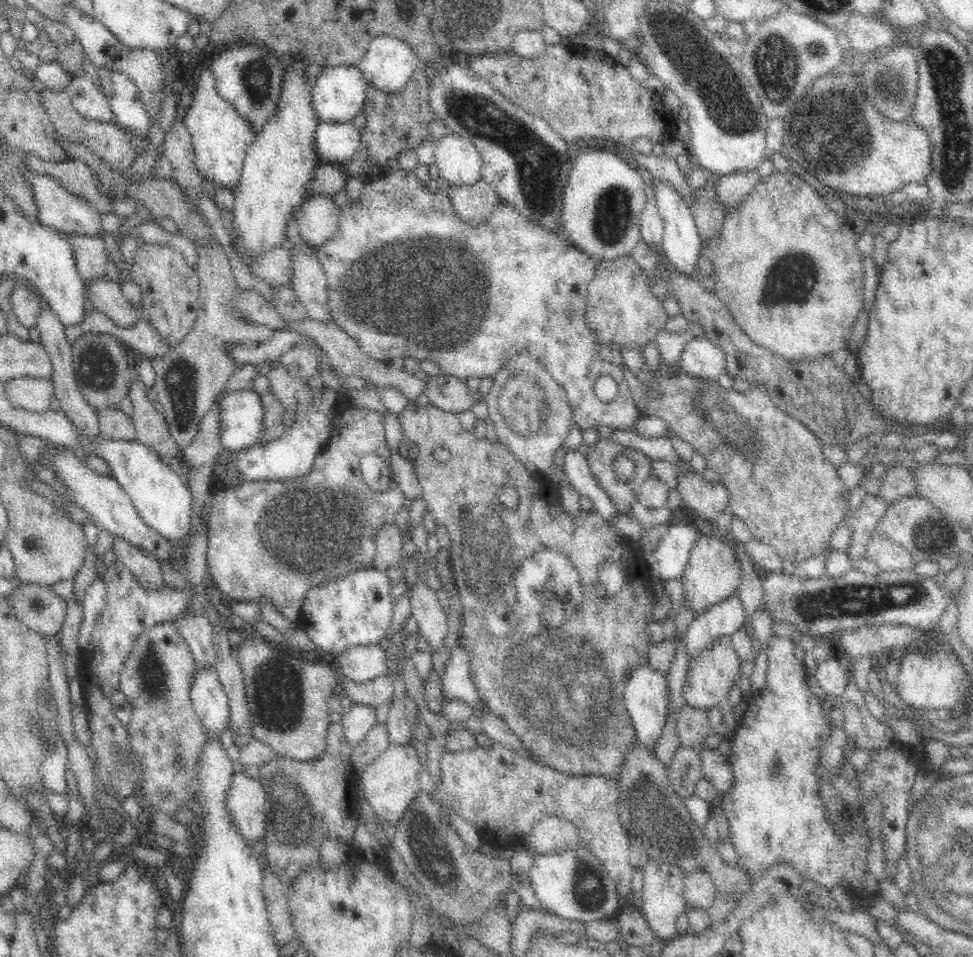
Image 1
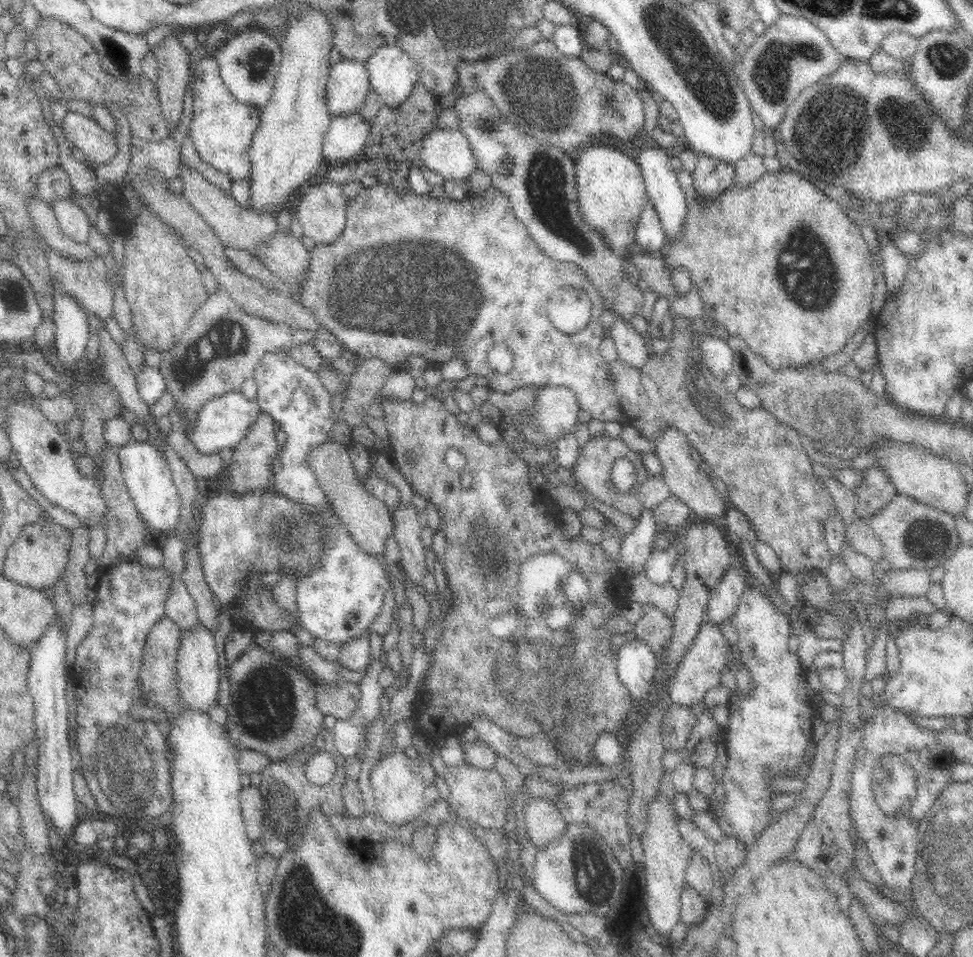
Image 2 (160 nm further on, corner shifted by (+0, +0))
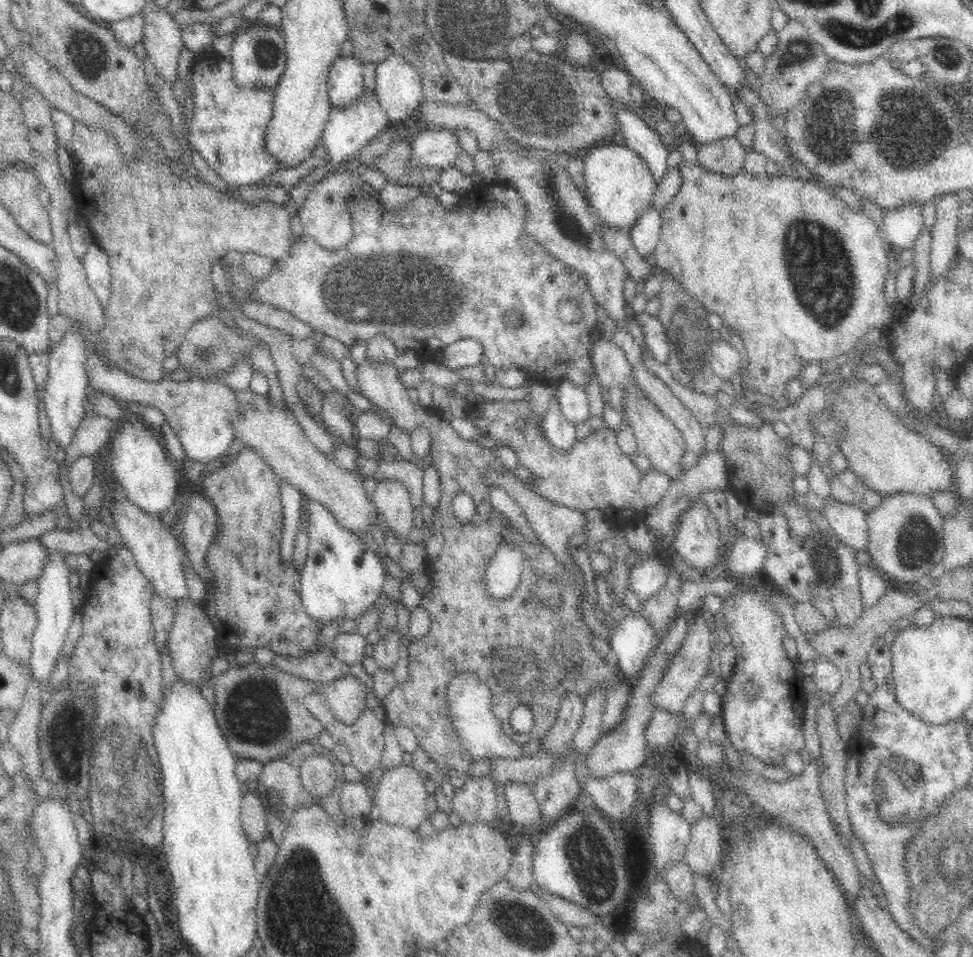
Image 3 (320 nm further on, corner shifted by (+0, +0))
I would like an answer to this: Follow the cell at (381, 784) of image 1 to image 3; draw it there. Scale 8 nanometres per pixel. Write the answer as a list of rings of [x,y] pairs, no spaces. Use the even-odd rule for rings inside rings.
[[[404,763],[399,768],[386,770],[382,775],[379,784],[375,788],[374,816],[388,824],[417,831],[417,828],[426,820],[428,814],[426,807],[428,806],[428,803],[426,803],[428,797],[428,791],[424,788],[424,781],[420,778],[418,772],[413,767],[406,767]]]

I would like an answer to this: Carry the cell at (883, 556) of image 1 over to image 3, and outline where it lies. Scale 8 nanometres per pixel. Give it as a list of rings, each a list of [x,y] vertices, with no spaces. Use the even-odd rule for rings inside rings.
[[[829,497],[822,515],[826,518],[825,526],[829,526],[842,542],[856,550],[866,549],[868,544],[866,513],[848,503],[842,504]]]

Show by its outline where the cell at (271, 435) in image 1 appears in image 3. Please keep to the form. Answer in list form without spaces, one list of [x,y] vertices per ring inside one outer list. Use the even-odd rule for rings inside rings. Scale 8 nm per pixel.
[[[243,448],[232,461],[224,463],[219,470],[214,473],[207,474],[201,479],[201,484],[197,489],[197,493],[206,498],[216,510],[216,534],[212,538],[212,544],[206,552],[206,567],[208,567],[208,580],[204,580],[206,593],[201,601],[203,611],[206,613],[208,620],[214,627],[216,633],[216,643],[219,647],[219,655],[237,654],[238,652],[254,652],[258,648],[268,648],[274,655],[282,655],[282,657],[298,658],[308,653],[318,653],[322,650],[322,645],[318,643],[319,634],[326,625],[326,622],[312,618],[304,608],[301,599],[301,571],[298,570],[293,559],[281,560],[281,534],[283,531],[283,507],[280,497],[280,480],[275,472],[265,463],[263,457],[258,455],[256,451],[250,448]]]

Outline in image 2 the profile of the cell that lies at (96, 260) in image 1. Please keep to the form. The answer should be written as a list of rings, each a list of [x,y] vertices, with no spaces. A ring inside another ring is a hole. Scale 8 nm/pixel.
[[[37,196],[28,198],[26,209],[28,218],[32,219],[39,236],[62,256],[71,256],[78,260],[78,258],[90,258],[95,254],[89,245],[73,243],[62,232],[53,208],[44,204]]]

